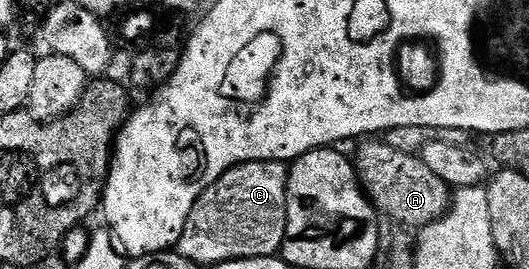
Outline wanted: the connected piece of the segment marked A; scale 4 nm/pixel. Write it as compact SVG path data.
M366 139L361 142L356 156L356 168L358 171L358 183L362 187L363 193L370 198L371 205L378 210L383 218L391 217L394 221L399 221L402 225L415 225L421 227L431 225L441 217L446 216L450 209L452 200L452 189L440 179L440 175L435 175L424 163L421 156L405 153L396 147L392 147L385 139Z

